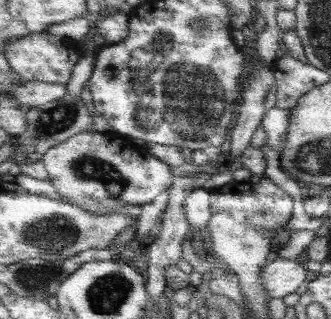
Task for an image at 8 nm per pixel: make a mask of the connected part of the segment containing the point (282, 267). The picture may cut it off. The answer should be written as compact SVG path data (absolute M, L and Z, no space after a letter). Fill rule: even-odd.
M277 257L275 261L267 263L263 269L261 269L261 283L263 283L263 289L267 291L267 295L273 299L273 297L285 297L289 293L295 293L297 287L305 281L307 277L307 269L305 269L305 263L297 263L295 261L289 261L289 259L281 259Z

